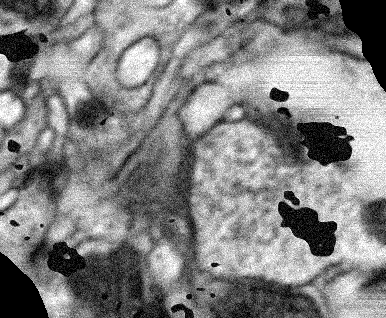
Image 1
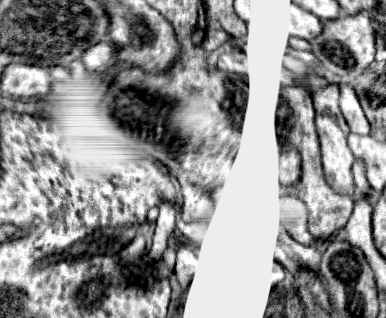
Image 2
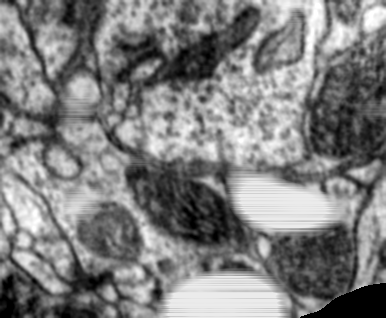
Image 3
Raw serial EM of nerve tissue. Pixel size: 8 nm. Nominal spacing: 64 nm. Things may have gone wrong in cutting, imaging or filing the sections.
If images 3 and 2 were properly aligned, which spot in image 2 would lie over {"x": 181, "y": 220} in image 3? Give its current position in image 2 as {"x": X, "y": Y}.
{"x": 160, "y": 106}

